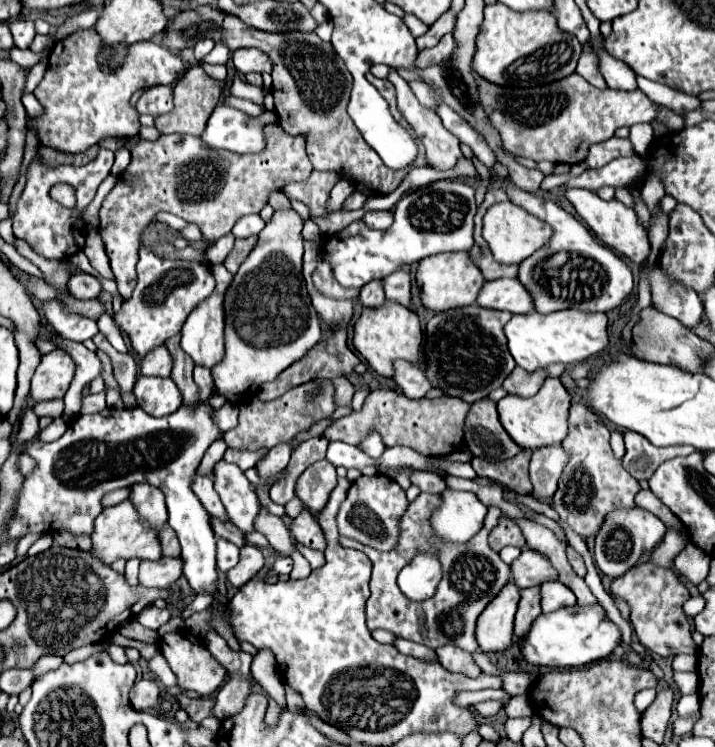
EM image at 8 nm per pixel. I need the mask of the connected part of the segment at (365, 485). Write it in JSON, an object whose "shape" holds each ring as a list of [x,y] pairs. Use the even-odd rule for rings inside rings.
{"shape":[[[386,475],[360,477],[348,489],[348,495],[338,511],[338,531],[342,537],[356,539],[364,545],[370,545],[378,551],[390,551],[398,545],[400,537],[400,517],[408,509],[406,493],[398,483],[394,483]]]}

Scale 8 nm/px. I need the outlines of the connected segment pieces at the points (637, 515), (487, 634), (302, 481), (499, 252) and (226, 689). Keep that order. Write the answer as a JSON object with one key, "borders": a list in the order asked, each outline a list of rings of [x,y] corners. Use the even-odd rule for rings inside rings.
{"borders":[[[[640,507],[634,509],[616,509],[612,513],[608,513],[596,533],[596,543],[594,543],[594,561],[598,565],[598,569],[610,577],[616,579],[620,577],[624,571],[632,569],[642,555],[650,553],[664,537],[666,527],[660,519],[656,519],[650,511],[644,511]]],[[[512,581],[494,597],[476,621],[476,641],[482,653],[506,651],[512,645],[514,613],[520,601],[520,591]]],[[[323,459],[310,465],[296,484],[296,496],[314,515],[328,501],[330,489],[336,487],[336,468]]],[[[506,201],[506,203],[496,203],[492,205],[486,215],[484,215],[484,227],[482,227],[482,237],[488,243],[494,259],[502,265],[518,265],[526,257],[530,257],[548,237],[552,235],[552,229],[544,225],[538,217],[532,217],[530,213],[524,213],[518,205]]],[[[210,631],[206,635],[206,647],[228,669],[228,679],[220,687],[220,691],[216,695],[216,703],[212,707],[214,717],[228,719],[244,707],[246,697],[252,693],[252,683],[248,679],[252,655],[244,653],[244,651],[236,653],[232,649],[228,649],[226,641],[216,631]]]]}

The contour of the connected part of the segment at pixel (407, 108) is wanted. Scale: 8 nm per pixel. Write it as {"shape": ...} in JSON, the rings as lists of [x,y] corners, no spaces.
{"shape":[[[390,69],[388,81],[396,87],[398,109],[408,119],[408,123],[414,127],[416,135],[426,147],[426,157],[432,163],[432,167],[438,171],[452,169],[456,165],[456,159],[462,157],[460,141],[442,125],[440,117],[434,111],[418,103],[410,85],[398,75],[396,69]]]}

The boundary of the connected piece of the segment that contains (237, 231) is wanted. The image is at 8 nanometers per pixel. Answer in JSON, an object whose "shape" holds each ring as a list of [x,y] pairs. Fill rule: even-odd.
{"shape":[[[244,215],[236,221],[232,233],[234,237],[250,237],[250,235],[258,235],[264,229],[264,221],[260,215]]]}

